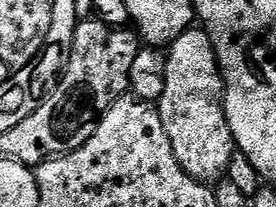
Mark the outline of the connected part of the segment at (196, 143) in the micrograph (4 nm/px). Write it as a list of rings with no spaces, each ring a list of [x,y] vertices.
[[[197,26],[179,34],[179,38],[175,38],[167,48],[165,85],[159,107],[167,138],[171,138],[171,150],[175,158],[179,158],[179,166],[183,166],[183,170],[191,174],[191,178],[202,182],[216,182],[222,179],[228,173],[229,163],[235,151],[231,126],[225,117],[224,94],[225,81],[221,78],[221,68],[217,64],[217,55],[209,35]]]

